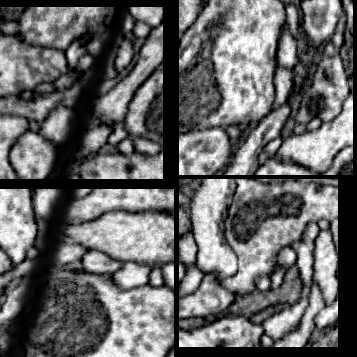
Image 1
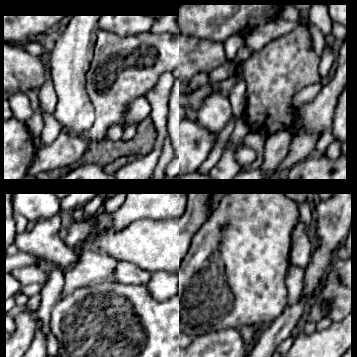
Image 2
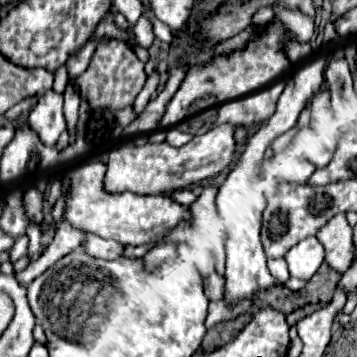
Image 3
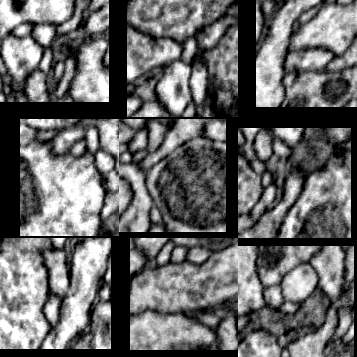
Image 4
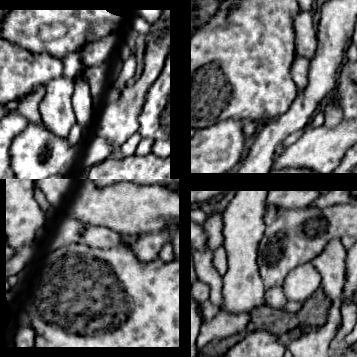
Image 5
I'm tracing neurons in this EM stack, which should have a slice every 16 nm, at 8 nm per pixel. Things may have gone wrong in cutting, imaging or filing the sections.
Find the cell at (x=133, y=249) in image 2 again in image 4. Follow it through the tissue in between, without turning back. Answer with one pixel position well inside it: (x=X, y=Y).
(x=152, y=338)

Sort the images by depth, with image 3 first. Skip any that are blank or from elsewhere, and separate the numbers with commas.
3, 4, 5, 2, 1

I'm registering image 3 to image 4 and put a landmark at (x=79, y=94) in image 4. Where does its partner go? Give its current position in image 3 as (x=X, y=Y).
(x=78, y=219)

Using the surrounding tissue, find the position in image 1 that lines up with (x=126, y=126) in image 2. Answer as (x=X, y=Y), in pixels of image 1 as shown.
(x=272, y=276)

